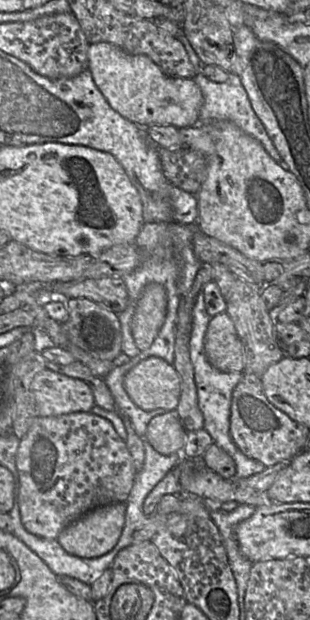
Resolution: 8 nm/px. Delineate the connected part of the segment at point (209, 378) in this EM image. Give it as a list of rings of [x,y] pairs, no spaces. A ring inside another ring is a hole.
[[[203,291],[199,292],[192,308],[192,327],[189,342],[190,359],[194,369],[198,406],[204,418],[204,429],[211,435],[213,443],[226,451],[235,461],[236,472],[233,479],[252,476],[264,470],[261,462],[244,455],[233,442],[230,435],[230,410],[232,393],[241,380],[242,372],[222,372],[213,367],[205,354],[204,337],[211,317],[206,311]]]

